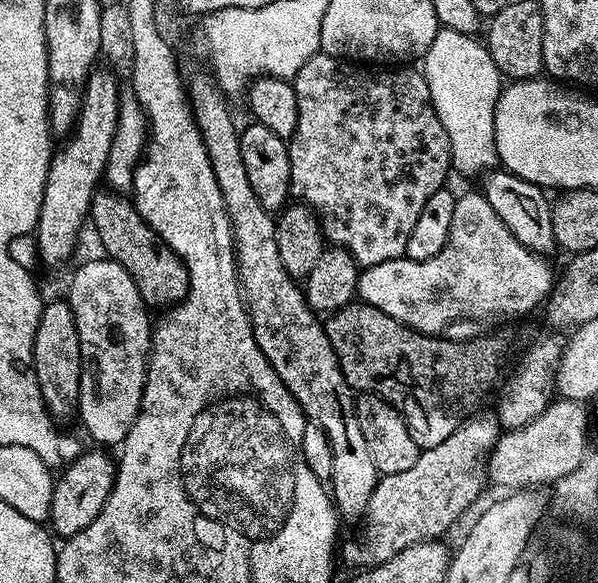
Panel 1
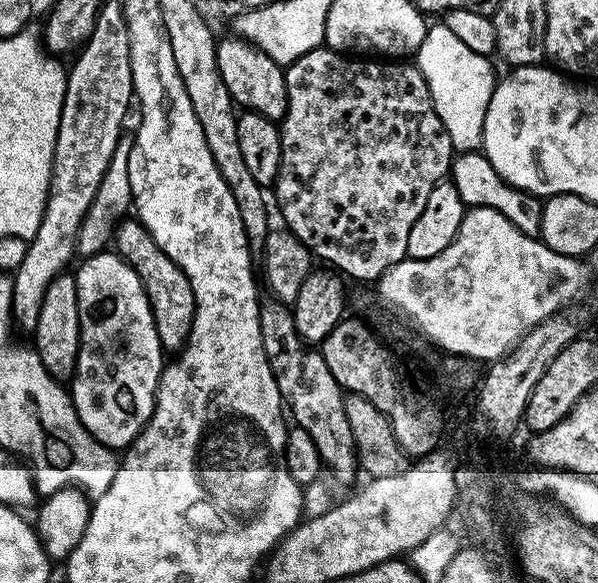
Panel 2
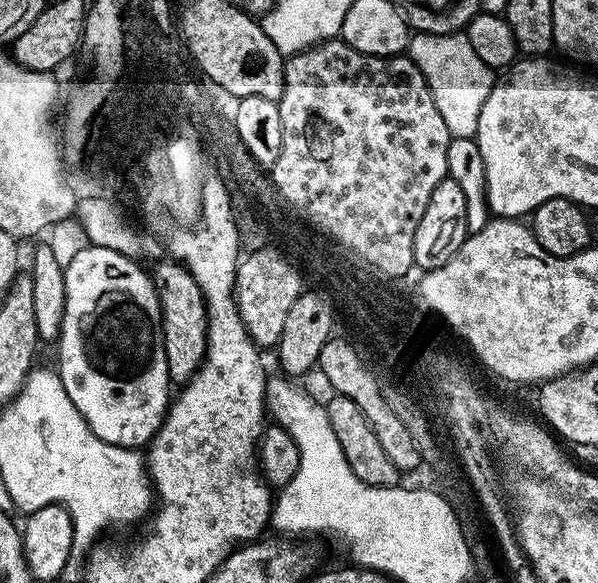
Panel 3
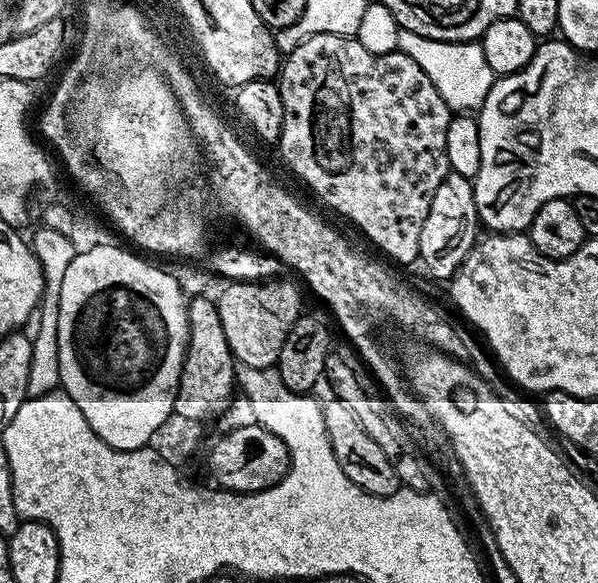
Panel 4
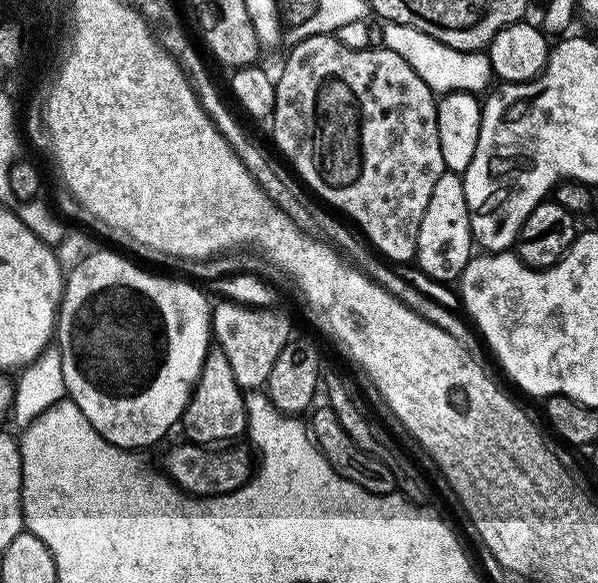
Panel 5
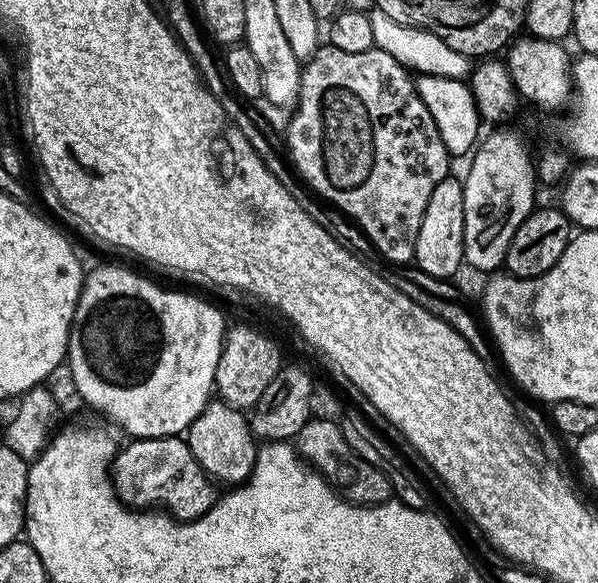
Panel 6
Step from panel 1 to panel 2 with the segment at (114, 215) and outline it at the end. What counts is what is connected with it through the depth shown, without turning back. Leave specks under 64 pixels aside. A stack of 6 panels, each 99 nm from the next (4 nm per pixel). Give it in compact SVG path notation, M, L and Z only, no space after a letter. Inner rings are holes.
M125 218L116 225L115 240L115 255L131 266L146 290L146 298L150 302L150 310L154 314L154 326L158 330L161 346L165 353L179 353L180 349L188 343L190 326L194 322L196 313L194 290L190 286L186 274L161 250L158 242L154 242L154 238L135 218Z

